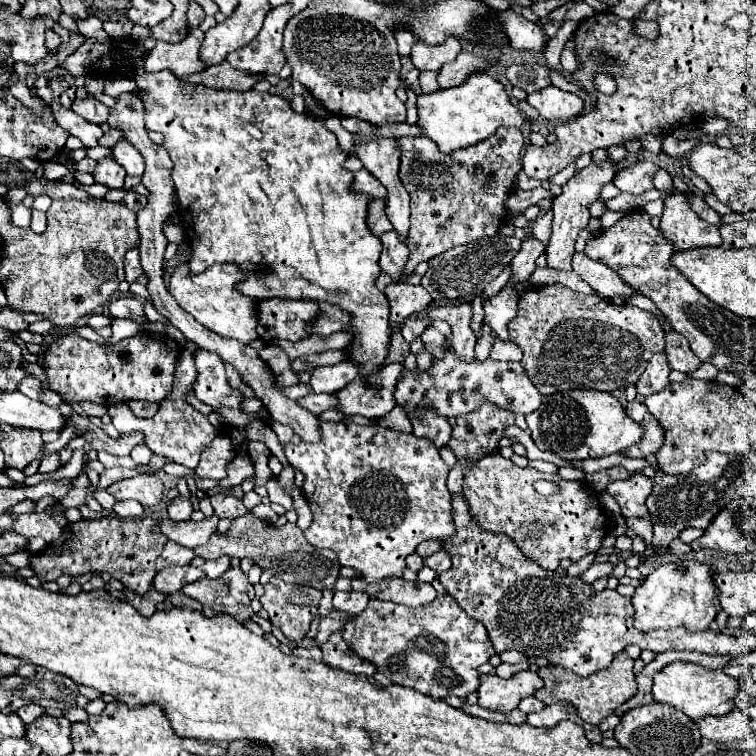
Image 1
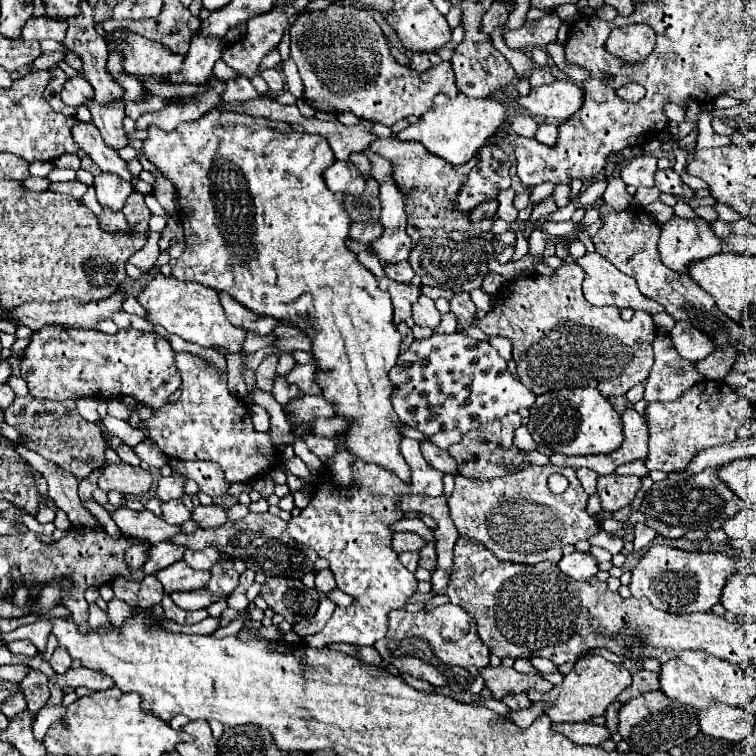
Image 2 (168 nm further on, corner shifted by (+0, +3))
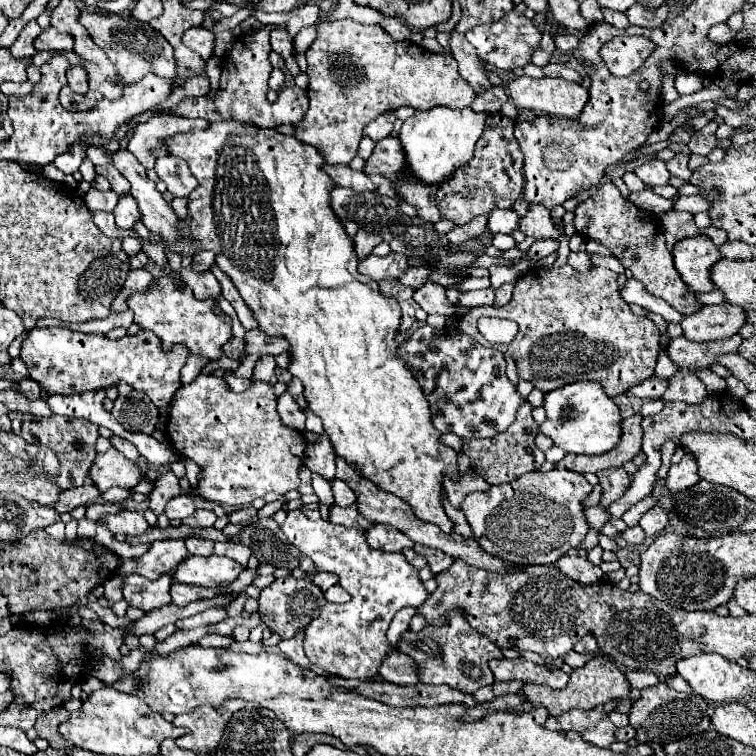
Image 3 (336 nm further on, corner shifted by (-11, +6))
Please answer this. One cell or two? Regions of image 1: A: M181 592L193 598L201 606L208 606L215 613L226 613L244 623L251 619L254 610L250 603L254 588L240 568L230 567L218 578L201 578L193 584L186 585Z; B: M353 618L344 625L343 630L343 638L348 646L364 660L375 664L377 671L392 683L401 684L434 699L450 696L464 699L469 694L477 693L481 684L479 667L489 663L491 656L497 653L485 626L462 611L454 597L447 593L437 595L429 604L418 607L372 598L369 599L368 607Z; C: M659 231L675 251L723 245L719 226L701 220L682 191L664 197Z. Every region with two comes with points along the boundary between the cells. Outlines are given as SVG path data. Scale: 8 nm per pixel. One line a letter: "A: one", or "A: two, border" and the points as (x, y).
A: one
B: one
C: one

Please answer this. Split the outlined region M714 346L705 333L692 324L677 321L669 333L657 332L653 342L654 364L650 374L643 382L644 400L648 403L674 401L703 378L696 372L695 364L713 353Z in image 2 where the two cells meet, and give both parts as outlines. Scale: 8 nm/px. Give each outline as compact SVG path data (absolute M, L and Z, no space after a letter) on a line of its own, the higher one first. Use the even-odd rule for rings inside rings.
M677 321L669 331L669 337L680 358L695 364L704 360L714 350L712 340L687 322Z
M657 332L653 342L654 364L650 370L650 374L643 382L645 388L644 400L648 403L674 401L677 397L681 397L685 389L689 389L703 378L696 372L695 363L680 358L680 354L676 352L671 343L669 333Z

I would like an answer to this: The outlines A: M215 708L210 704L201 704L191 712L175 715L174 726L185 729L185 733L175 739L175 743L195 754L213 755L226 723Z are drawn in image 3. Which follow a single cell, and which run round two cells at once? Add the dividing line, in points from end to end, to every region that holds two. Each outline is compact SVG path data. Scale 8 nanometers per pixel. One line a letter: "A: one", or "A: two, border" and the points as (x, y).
A: one

